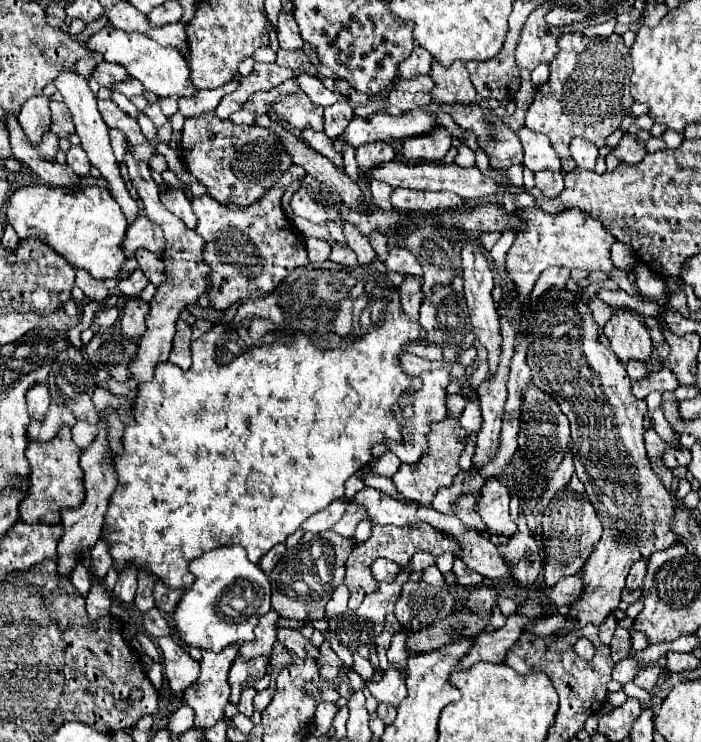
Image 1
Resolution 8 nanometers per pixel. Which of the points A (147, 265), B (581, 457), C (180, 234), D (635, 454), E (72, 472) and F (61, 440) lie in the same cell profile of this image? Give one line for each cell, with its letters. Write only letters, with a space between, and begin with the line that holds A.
A
B D
C
E F

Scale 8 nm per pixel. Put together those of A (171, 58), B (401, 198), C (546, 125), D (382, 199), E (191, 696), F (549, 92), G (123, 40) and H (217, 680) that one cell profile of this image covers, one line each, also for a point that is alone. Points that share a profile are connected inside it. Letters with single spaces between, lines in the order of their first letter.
A G
B
C F
D
E H

